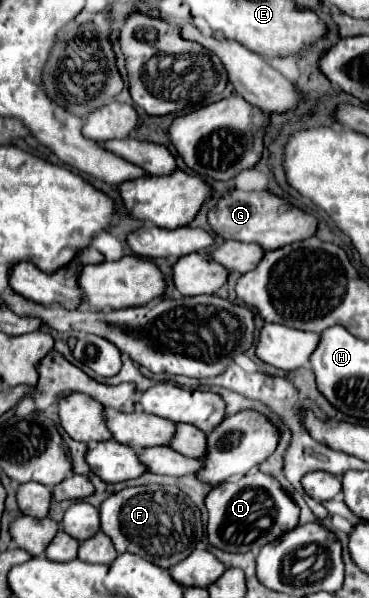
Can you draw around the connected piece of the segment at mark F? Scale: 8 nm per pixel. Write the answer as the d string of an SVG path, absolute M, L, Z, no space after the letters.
M135 486L111 494L101 504L101 530L113 540L119 554L137 554L161 568L171 568L185 560L203 538L201 510L177 486Z

